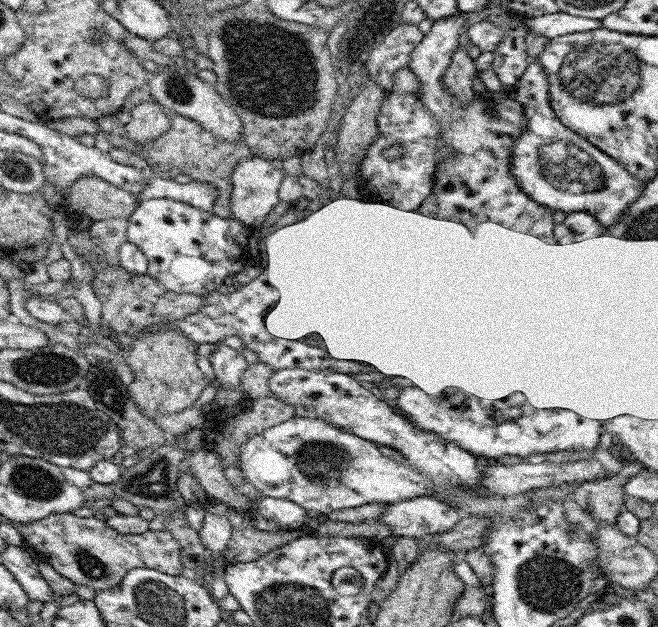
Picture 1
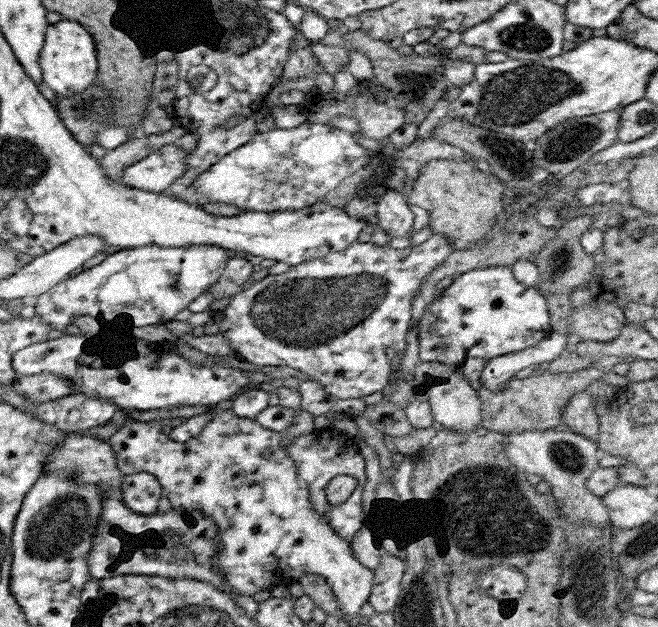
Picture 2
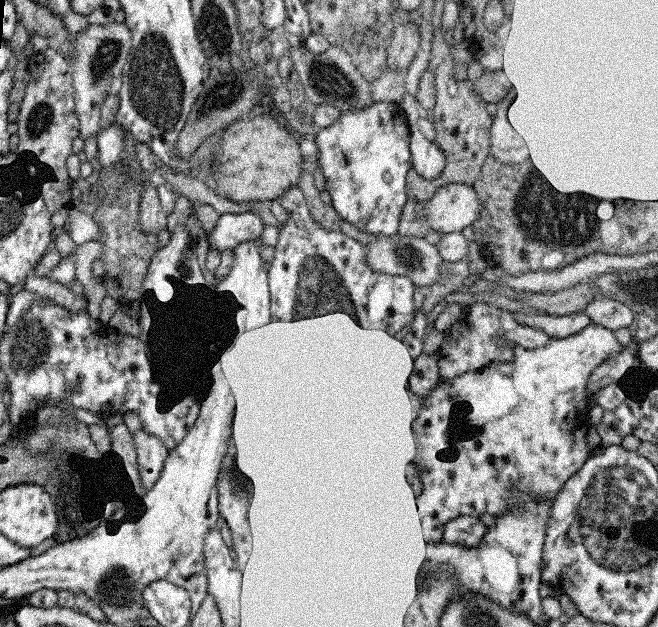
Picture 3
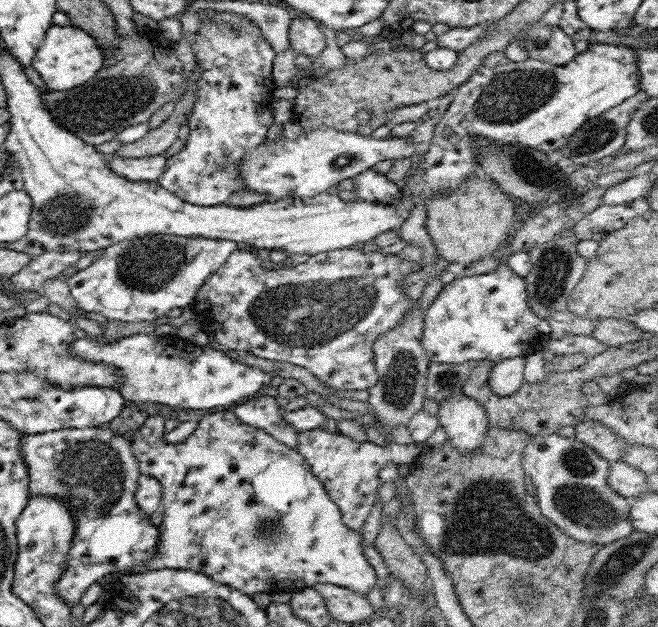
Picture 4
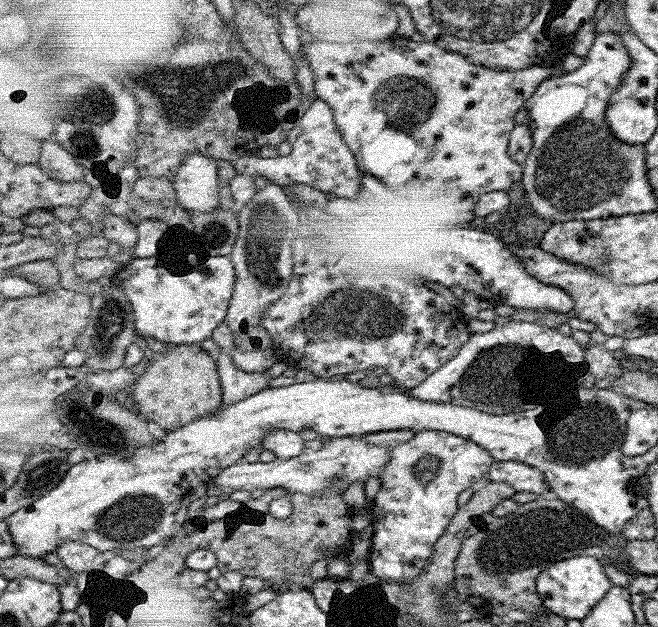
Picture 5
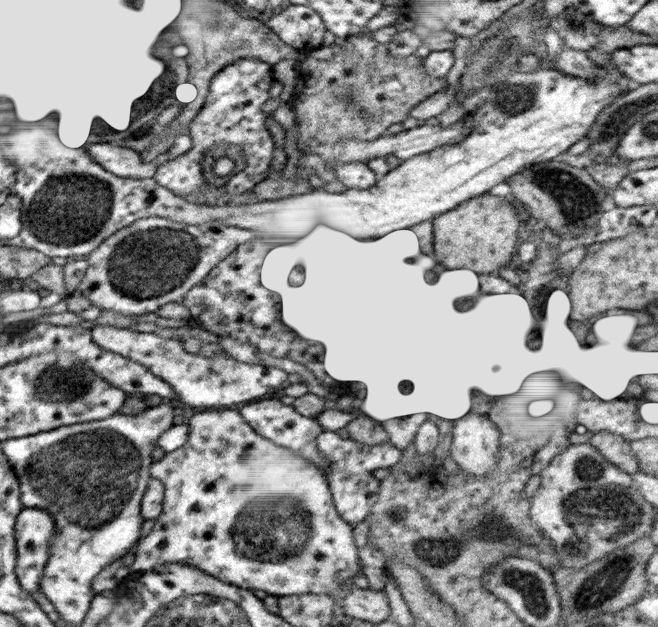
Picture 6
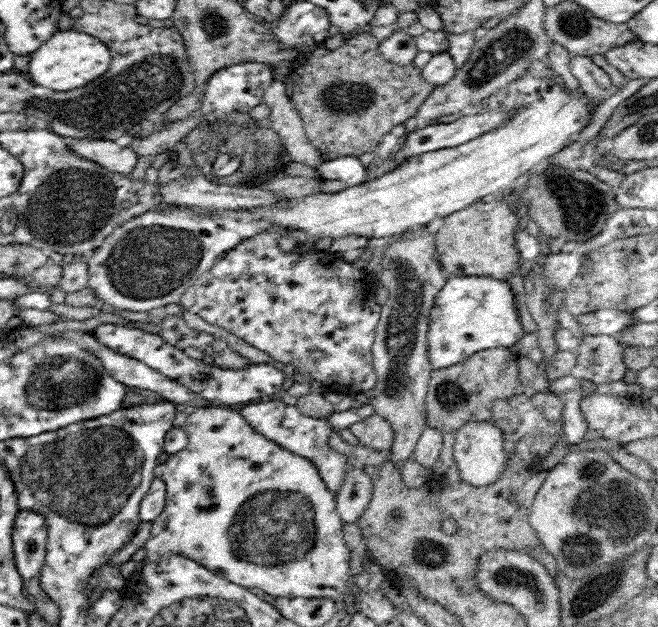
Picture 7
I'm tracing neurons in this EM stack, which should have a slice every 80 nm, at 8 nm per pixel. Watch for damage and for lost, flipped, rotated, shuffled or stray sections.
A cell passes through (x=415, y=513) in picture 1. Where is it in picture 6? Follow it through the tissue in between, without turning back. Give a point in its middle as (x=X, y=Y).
(x=123, y=162)

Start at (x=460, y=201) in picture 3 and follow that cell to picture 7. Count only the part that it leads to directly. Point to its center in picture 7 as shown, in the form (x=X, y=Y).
(x=480, y=454)

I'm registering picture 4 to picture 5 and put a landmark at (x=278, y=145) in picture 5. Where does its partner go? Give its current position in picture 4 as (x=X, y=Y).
(x=391, y=478)

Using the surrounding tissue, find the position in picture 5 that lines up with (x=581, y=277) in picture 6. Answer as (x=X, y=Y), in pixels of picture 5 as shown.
(x=75, y=333)

